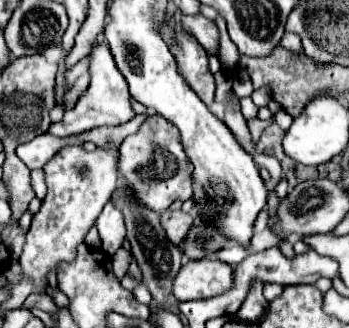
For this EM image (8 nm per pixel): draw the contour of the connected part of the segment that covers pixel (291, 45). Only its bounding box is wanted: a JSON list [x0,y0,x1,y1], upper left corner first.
[280,33,302,51]

